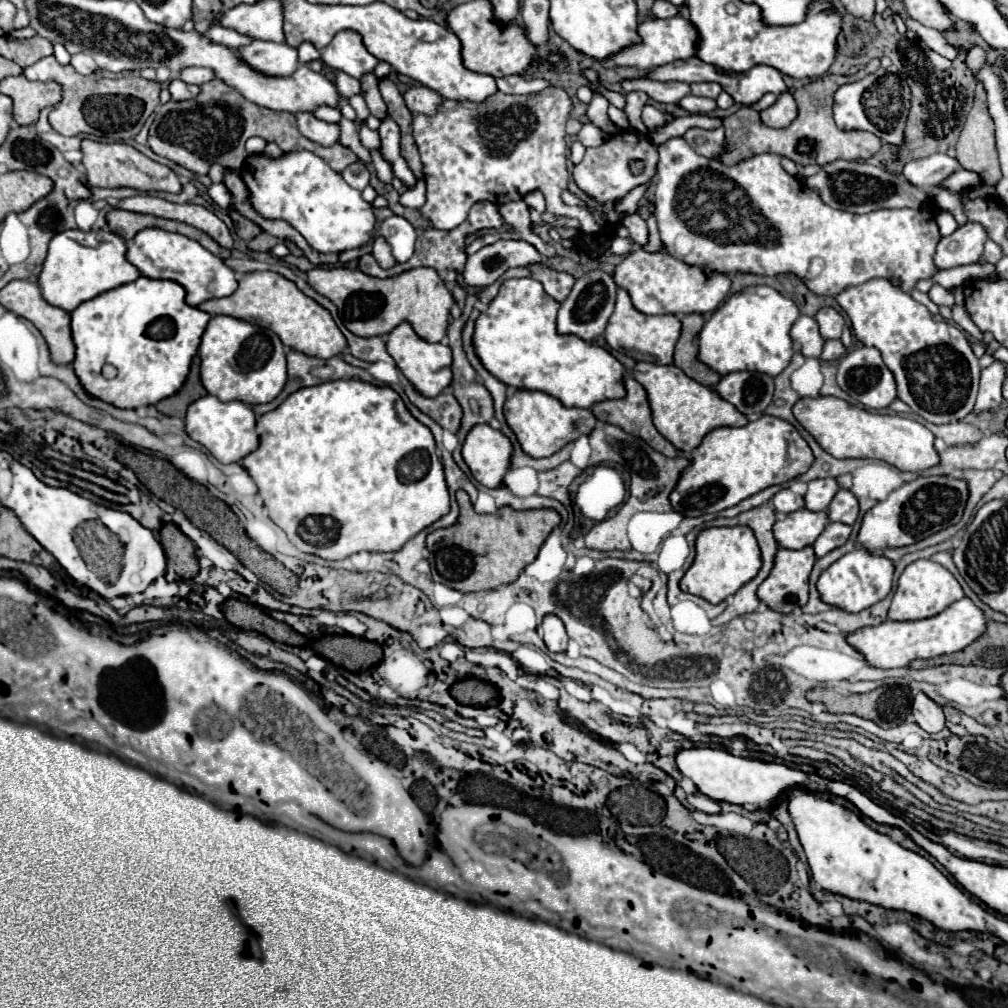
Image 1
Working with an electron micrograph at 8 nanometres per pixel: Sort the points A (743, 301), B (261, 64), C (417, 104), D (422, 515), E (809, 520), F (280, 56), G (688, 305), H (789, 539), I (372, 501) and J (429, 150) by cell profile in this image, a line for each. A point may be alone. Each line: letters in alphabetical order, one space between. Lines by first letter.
A
B F
C
D I
E H
G
J

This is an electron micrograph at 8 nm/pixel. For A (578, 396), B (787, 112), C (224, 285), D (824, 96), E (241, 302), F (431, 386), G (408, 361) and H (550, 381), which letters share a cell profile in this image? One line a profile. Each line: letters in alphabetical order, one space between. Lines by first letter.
A H
B
C
D
E
F G

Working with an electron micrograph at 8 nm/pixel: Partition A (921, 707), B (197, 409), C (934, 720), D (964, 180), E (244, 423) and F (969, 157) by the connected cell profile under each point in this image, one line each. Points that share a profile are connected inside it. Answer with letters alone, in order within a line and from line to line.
A C
B E
D
F

